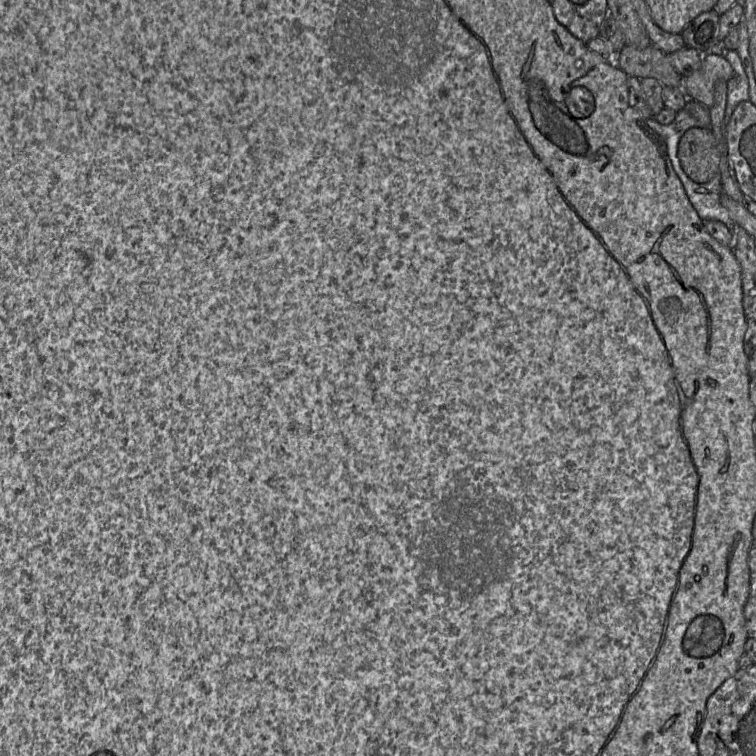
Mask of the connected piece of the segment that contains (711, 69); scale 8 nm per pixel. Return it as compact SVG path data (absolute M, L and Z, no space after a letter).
M702 54L700 68L689 76L683 76L682 88L688 98L711 107L714 102L715 82L719 79L728 81L733 76L734 71L723 55Z

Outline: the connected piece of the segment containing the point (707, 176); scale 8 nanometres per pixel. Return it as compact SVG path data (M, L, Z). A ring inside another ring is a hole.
M711 127L688 129L679 141L678 157L684 172L694 182L708 182L720 172L721 154Z

